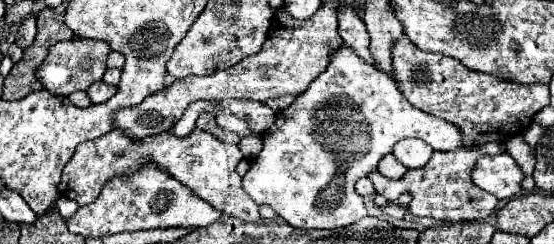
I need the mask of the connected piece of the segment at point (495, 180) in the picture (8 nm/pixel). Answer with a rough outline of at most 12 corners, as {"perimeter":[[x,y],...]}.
{"perimeter":[[508,153],[482,157],[472,181],[498,199],[522,191]]}

